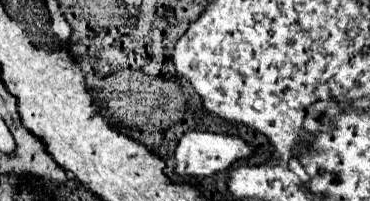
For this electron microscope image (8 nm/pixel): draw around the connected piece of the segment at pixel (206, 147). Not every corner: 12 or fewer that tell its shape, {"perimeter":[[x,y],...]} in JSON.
{"perimeter":[[187,132],[175,150],[175,174],[211,176],[247,158],[237,136]]}

